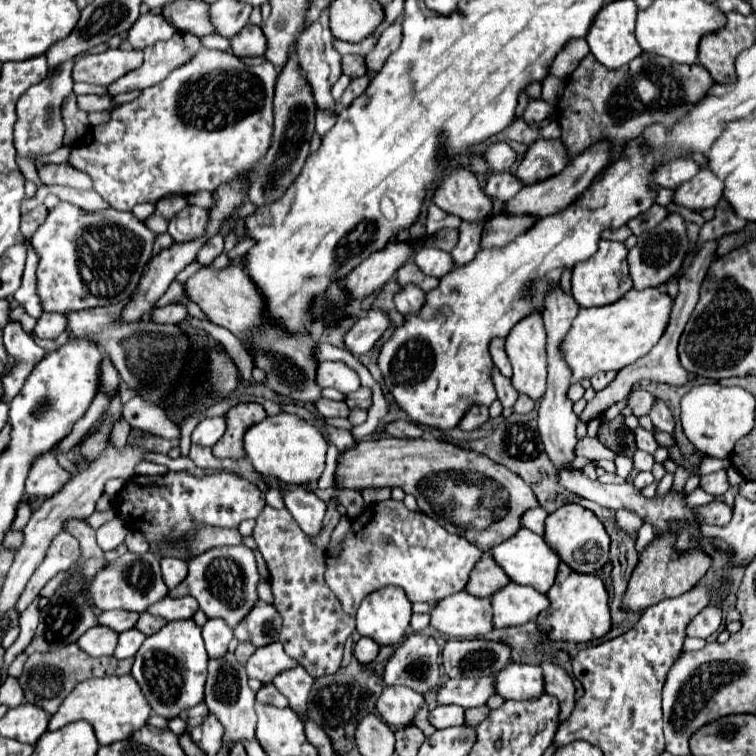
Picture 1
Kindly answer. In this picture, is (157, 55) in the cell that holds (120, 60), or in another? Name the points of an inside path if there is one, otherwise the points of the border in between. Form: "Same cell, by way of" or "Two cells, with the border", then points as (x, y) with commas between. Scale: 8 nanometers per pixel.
Two cells, with the border (106, 87), (115, 83), (122, 76), (128, 75), (128, 72), (136, 71), (136, 68), (143, 64), (143, 51)

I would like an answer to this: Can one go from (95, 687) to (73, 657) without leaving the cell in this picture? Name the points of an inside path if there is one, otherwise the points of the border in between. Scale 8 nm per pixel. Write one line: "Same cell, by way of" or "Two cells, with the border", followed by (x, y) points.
Two cells, with the border (49, 717), (58, 712), (62, 702), (80, 682), (97, 677), (131, 675)

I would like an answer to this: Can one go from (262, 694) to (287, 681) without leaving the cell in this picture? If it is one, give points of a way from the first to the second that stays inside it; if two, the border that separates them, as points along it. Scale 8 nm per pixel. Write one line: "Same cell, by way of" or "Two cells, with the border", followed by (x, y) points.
Two cells, with the border (272, 683), (288, 699), (289, 707)

